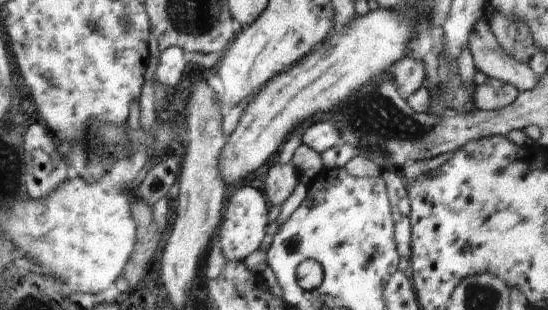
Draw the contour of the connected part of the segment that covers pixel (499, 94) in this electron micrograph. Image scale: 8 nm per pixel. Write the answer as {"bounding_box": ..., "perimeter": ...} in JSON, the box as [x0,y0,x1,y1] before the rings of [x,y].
{"bounding_box":[473,78,520,111],"perimeter":[[[488,78],[483,84],[476,85],[473,101],[477,109],[494,111],[511,104],[520,93],[515,85],[504,83],[499,79]]]}

